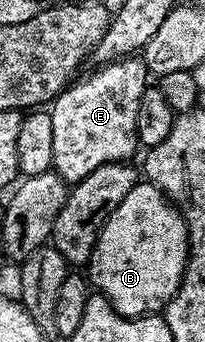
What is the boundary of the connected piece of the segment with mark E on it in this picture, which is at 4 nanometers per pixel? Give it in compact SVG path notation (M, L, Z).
M124 58L112 60L94 69L92 76L84 80L76 79L67 84L63 91L49 104L49 111L53 118L53 171L68 182L84 180L97 166L117 164L132 159L135 148L140 147L137 134L137 106L141 102L141 94L149 86L147 65L139 58Z

